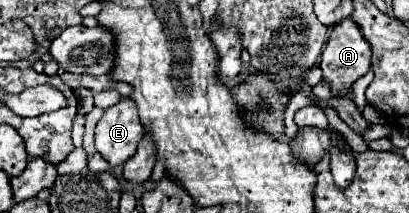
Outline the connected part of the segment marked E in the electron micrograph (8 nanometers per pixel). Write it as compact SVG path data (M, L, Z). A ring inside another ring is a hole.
M123 97L119 103L105 109L101 121L95 127L95 147L109 161L109 165L121 165L135 153L145 129L141 125L137 105Z

